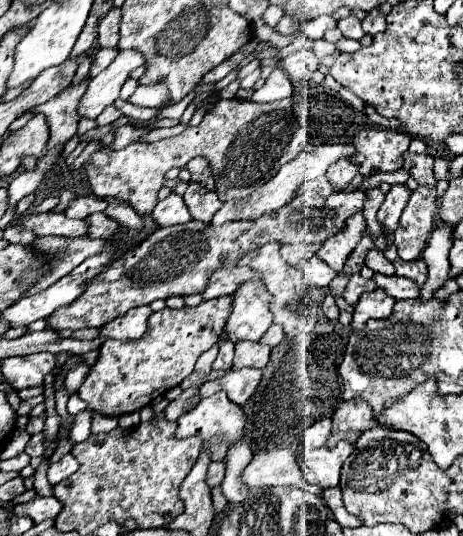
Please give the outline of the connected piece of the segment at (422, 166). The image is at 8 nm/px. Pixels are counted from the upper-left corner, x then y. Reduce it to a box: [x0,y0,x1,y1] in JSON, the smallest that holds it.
[394,152,438,260]

